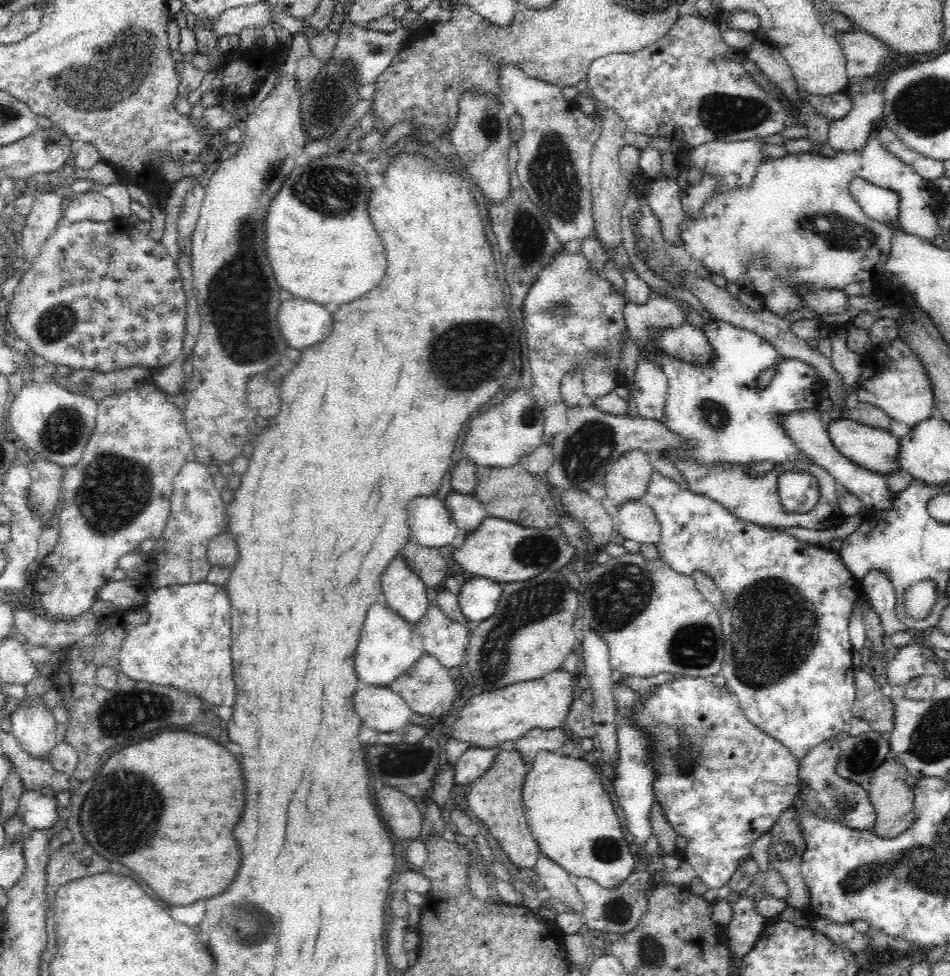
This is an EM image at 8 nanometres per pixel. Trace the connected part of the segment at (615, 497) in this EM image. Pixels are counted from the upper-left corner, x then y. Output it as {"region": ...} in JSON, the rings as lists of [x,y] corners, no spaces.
{"region":[[[639,448],[625,452],[604,472],[607,498],[618,509],[626,502],[642,500],[653,472],[647,453]]]}

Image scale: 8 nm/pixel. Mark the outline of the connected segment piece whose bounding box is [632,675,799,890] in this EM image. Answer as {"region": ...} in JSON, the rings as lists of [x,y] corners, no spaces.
{"region":[[[680,676],[672,681],[659,684],[650,689],[650,698],[642,700],[634,710],[632,710],[632,721],[638,727],[644,727],[653,738],[653,752],[650,753],[650,765],[656,773],[656,782],[654,782],[654,800],[668,819],[668,823],[680,835],[687,838],[687,847],[680,854],[689,862],[695,870],[696,876],[699,876],[708,889],[714,890],[726,886],[730,882],[730,877],[736,872],[738,862],[749,858],[752,844],[762,834],[768,832],[775,824],[778,817],[787,809],[793,806],[794,800],[798,795],[799,784],[799,762],[790,750],[783,746],[775,738],[762,732],[756,725],[748,720],[748,717],[742,712],[739,702],[734,693],[728,693],[724,688],[716,686],[708,678],[692,678],[689,676]]]}

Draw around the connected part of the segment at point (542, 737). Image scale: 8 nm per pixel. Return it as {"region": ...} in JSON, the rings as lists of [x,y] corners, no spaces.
{"region":[[[561,727],[552,730],[533,728],[509,747],[522,755],[523,761],[531,765],[538,752],[546,750],[550,753],[560,753],[568,738]]]}

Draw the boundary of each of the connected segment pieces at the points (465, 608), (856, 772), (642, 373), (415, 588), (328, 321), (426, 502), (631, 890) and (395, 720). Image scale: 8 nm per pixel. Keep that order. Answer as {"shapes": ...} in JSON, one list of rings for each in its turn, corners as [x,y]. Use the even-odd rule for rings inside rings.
{"shapes":[[[[473,577],[459,591],[460,609],[468,622],[479,623],[495,614],[501,598],[497,582],[484,577]]],[[[869,731],[858,736],[844,735],[840,738],[839,761],[836,774],[856,782],[868,790],[874,771],[886,761],[889,742],[881,732]]],[[[638,357],[635,380],[631,390],[638,416],[662,423],[668,382],[666,373],[657,364]]],[[[401,553],[384,569],[381,590],[388,607],[414,625],[424,618],[432,600],[432,592],[404,562]]],[[[290,298],[284,300],[278,310],[278,324],[288,346],[303,351],[328,338],[333,320],[324,306],[310,300]]],[[[433,495],[414,498],[407,507],[410,537],[428,548],[452,545],[458,526],[443,500]]],[[[641,866],[641,870],[634,870],[632,874],[622,881],[616,887],[604,888],[598,885],[596,881],[586,877],[574,878],[574,885],[578,889],[583,900],[583,916],[586,918],[594,917],[598,919],[598,924],[584,924],[590,933],[600,933],[602,935],[625,934],[633,931],[638,926],[641,916],[648,908],[648,889],[650,884],[648,880],[651,873]]],[[[358,686],[354,695],[356,714],[362,726],[387,733],[405,727],[414,713],[390,687]]]]}

